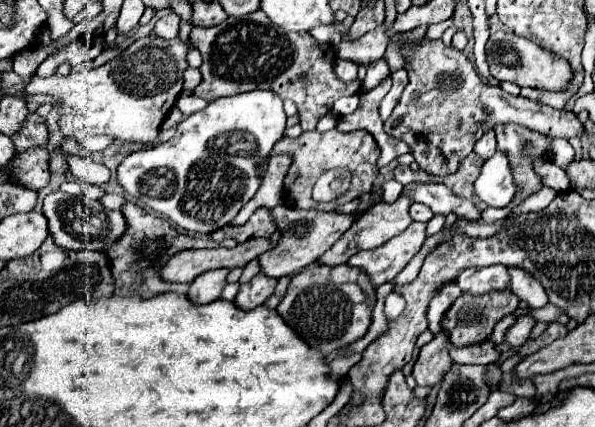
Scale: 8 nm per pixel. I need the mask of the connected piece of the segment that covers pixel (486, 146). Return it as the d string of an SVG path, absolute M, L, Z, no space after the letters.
M487 131L475 145L475 153L481 157L481 159L489 159L493 157L497 151L497 139L495 139L495 131Z

